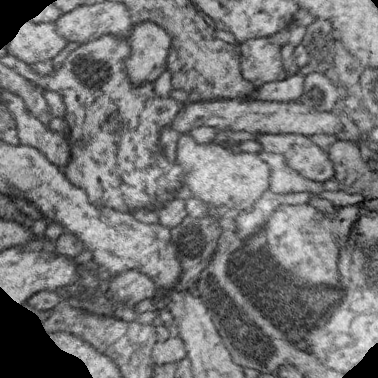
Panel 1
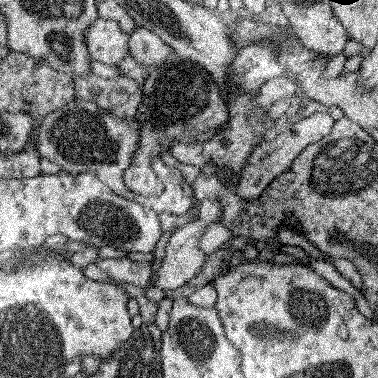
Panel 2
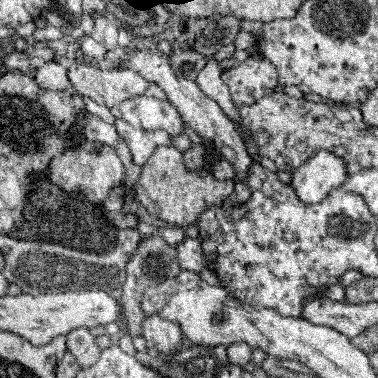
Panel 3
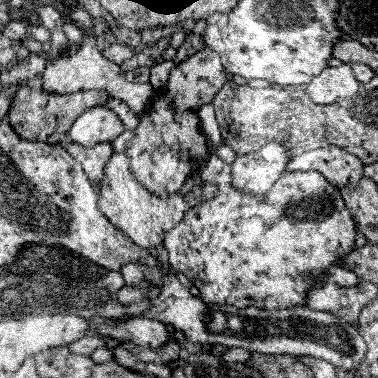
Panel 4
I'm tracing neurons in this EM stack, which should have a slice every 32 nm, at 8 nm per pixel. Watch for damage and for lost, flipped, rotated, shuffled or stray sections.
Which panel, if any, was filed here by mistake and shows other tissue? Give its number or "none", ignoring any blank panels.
2

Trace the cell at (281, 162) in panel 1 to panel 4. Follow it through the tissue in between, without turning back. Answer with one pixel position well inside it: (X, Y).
(94, 162)

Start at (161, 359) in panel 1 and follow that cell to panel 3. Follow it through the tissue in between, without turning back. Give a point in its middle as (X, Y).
(81, 343)

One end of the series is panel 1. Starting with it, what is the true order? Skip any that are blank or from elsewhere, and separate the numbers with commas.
1, 3, 4

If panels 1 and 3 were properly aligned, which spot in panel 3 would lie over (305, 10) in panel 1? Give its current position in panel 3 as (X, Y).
(256, 20)

